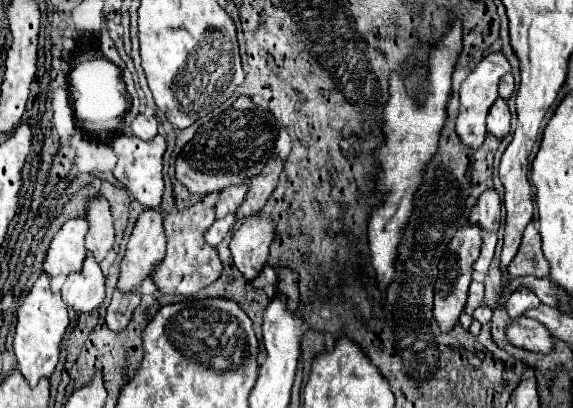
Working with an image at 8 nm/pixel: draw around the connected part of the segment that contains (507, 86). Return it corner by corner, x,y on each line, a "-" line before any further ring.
507,74
507,76
503,76
503,80
499,84
499,96
503,100
509,100
513,96
513,92
515,92
515,80
513,80
513,74

